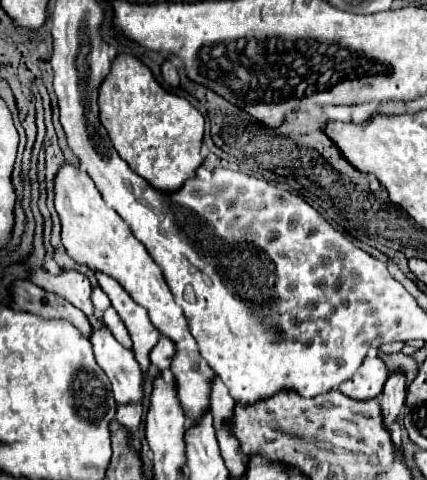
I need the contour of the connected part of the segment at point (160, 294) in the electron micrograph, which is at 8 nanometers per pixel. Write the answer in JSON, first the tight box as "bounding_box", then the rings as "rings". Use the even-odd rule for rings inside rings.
{"bounding_box":[55,163,215,423],"rings":[[[65,163],[55,177],[55,209],[61,219],[61,237],[69,257],[73,257],[79,265],[89,267],[91,271],[99,271],[117,279],[121,287],[131,295],[131,299],[147,309],[147,315],[157,331],[175,343],[175,355],[171,359],[175,391],[187,421],[195,423],[211,407],[215,371],[201,357],[197,341],[189,331],[189,323],[163,279],[161,267],[151,259],[145,245],[135,239],[125,221],[111,207],[107,207],[91,177],[71,163]]]}

